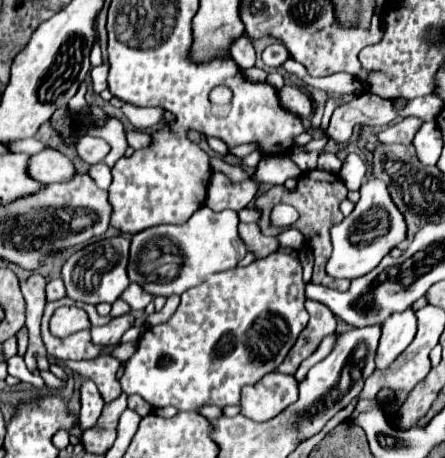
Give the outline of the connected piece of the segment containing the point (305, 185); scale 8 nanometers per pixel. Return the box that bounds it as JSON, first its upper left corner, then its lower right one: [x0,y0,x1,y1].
[254,170,350,290]

